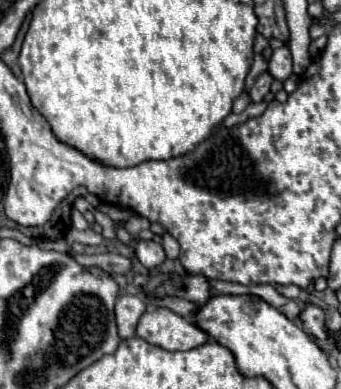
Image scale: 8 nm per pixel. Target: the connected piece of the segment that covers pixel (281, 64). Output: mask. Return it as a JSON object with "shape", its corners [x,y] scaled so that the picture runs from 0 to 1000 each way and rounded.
{"shape":[[[824,118],[824,123],[801,129],[783,185],[801,201],[818,201],[818,206],[842,206],[853,195],[853,134],[848,134],[842,118]]]}

